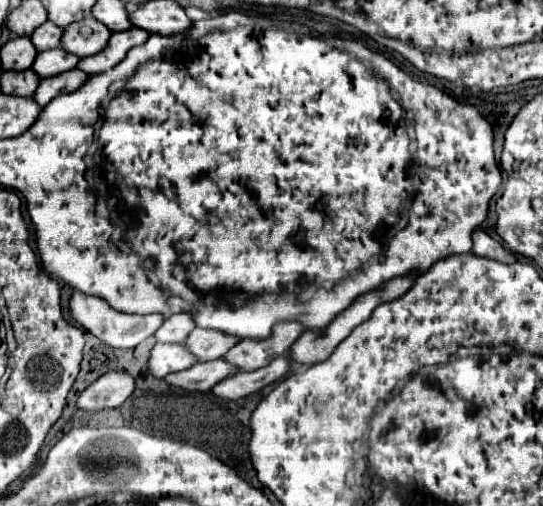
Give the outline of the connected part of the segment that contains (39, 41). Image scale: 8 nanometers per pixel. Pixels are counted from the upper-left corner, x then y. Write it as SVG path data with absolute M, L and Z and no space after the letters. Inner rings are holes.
M46 22L40 28L36 28L36 32L32 32L30 40L36 50L50 50L50 48L58 46L60 36L62 36L62 28L58 28L52 22Z

